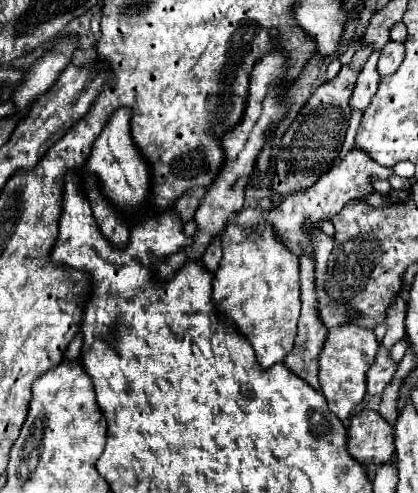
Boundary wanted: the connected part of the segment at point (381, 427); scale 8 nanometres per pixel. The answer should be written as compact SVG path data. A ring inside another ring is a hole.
M361 410L349 422L347 450L359 464L385 464L395 452L393 430L379 412Z

